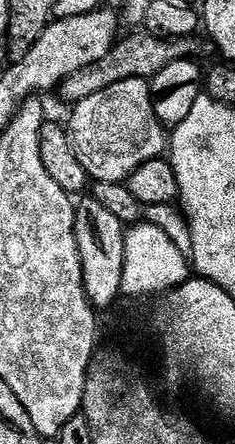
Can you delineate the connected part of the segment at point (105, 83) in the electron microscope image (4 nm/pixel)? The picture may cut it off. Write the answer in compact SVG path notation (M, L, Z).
M131 33L128 39L120 38L115 44L115 48L101 61L93 65L85 65L85 69L77 69L66 81L60 83L57 88L57 95L60 95L68 105L74 105L85 101L85 97L93 97L93 93L101 93L101 89L109 89L109 85L117 85L126 79L146 79L150 80L165 65L173 61L191 59L199 51L198 38L189 39L162 39L156 35L146 33Z

